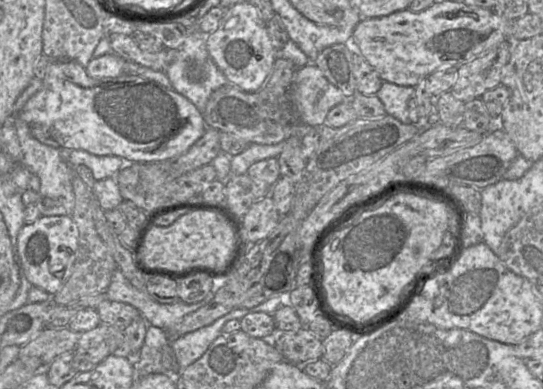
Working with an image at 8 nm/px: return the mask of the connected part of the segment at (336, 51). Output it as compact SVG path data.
M338 43L324 48L312 63L347 98L353 98L357 85L352 53L346 44Z

